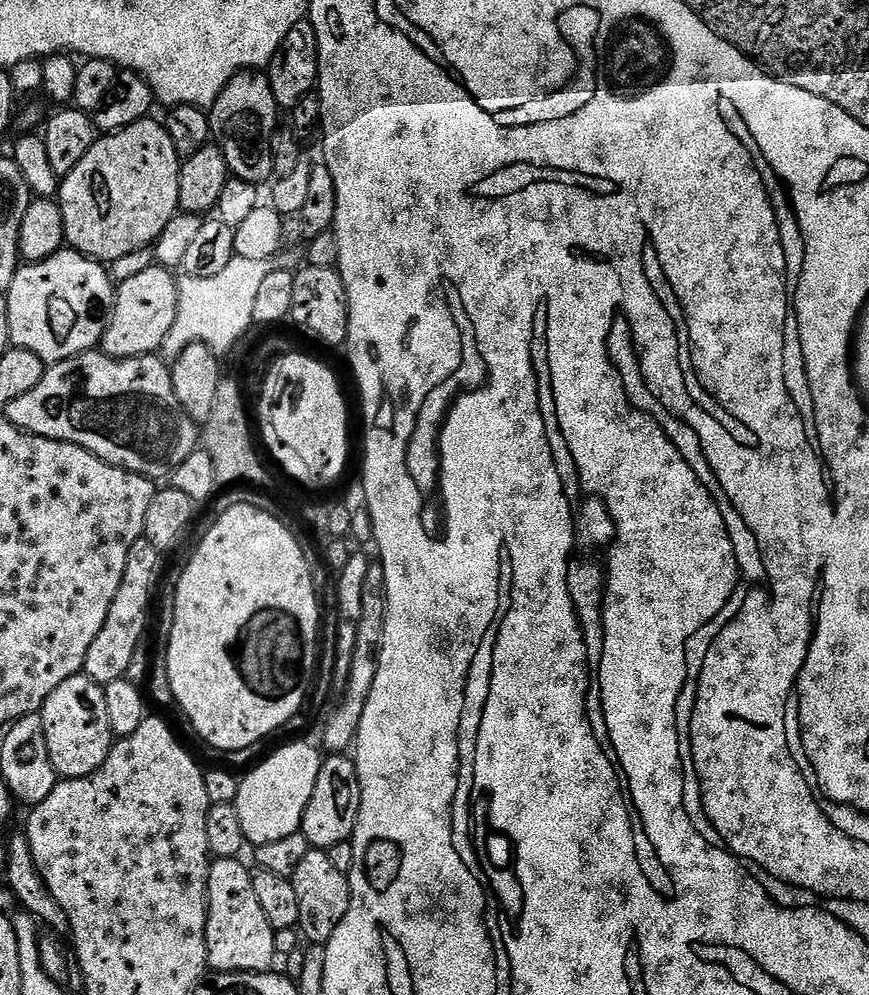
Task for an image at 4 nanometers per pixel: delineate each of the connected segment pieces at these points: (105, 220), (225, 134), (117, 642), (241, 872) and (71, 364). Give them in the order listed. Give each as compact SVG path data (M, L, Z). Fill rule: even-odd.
M152 118L134 122L121 132L101 135L96 144L90 146L86 158L82 158L59 185L58 203L62 210L65 241L83 256L101 262L111 262L122 258L122 254L155 245L162 230L166 230L166 222L177 215L180 206L178 178L181 163L182 158L174 150L174 142L170 142L167 127L163 123L155 124Z
M241 70L237 76L230 78L226 90L222 90L212 103L212 140L222 150L228 171L235 179L257 186L263 185L263 180L273 179L272 137L278 131L276 115L274 90L270 90L267 75L260 70Z
M141 538L130 546L122 586L118 586L118 594L114 594L114 602L110 602L110 614L106 614L106 622L102 630L98 630L98 638L94 638L90 645L90 654L86 654L83 675L90 677L95 684L103 686L129 675L128 671L136 660L136 651L140 648L140 639L148 628L148 607L152 604L152 595L160 584L160 560L161 552L150 546L148 540Z
M216 858L208 865L208 921L206 922L206 950L208 966L217 972L267 972L277 963L276 929L270 926L258 898L254 894L252 872L240 858Z
M93 350L71 356L61 364L51 365L34 390L3 405L2 412L23 432L82 446L107 464L147 476L153 482L159 482L163 476L164 479L171 477L174 469L182 466L198 448L198 425L182 410L182 402L178 402L178 394L174 394L171 367L156 354L117 360L102 350Z

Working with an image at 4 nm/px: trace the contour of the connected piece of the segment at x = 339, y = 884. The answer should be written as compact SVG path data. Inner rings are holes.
M309 850L298 865L298 870L294 870L291 881L298 894L298 931L301 937L309 945L327 944L334 930L338 930L338 922L346 918L346 910L350 910L352 887L348 873L332 865L327 851Z

